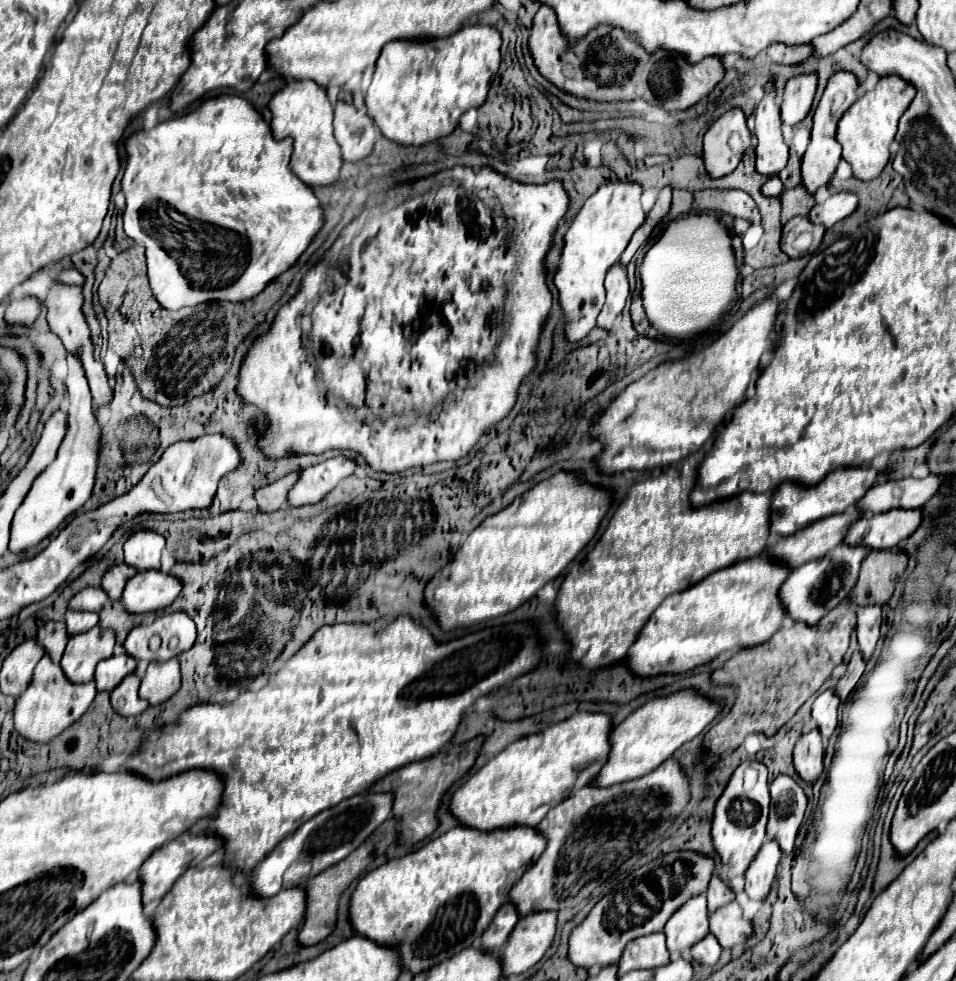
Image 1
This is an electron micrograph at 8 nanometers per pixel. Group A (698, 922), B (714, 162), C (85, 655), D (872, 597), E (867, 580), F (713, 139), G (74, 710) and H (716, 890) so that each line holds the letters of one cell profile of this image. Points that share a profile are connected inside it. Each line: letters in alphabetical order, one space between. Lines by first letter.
A
B F
C
D E
G
H

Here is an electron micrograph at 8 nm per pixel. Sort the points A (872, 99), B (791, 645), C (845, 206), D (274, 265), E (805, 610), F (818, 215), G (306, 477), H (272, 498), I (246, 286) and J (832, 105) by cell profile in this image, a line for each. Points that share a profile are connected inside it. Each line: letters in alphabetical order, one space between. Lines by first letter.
A
B
C F
D I
E
G
H
J

